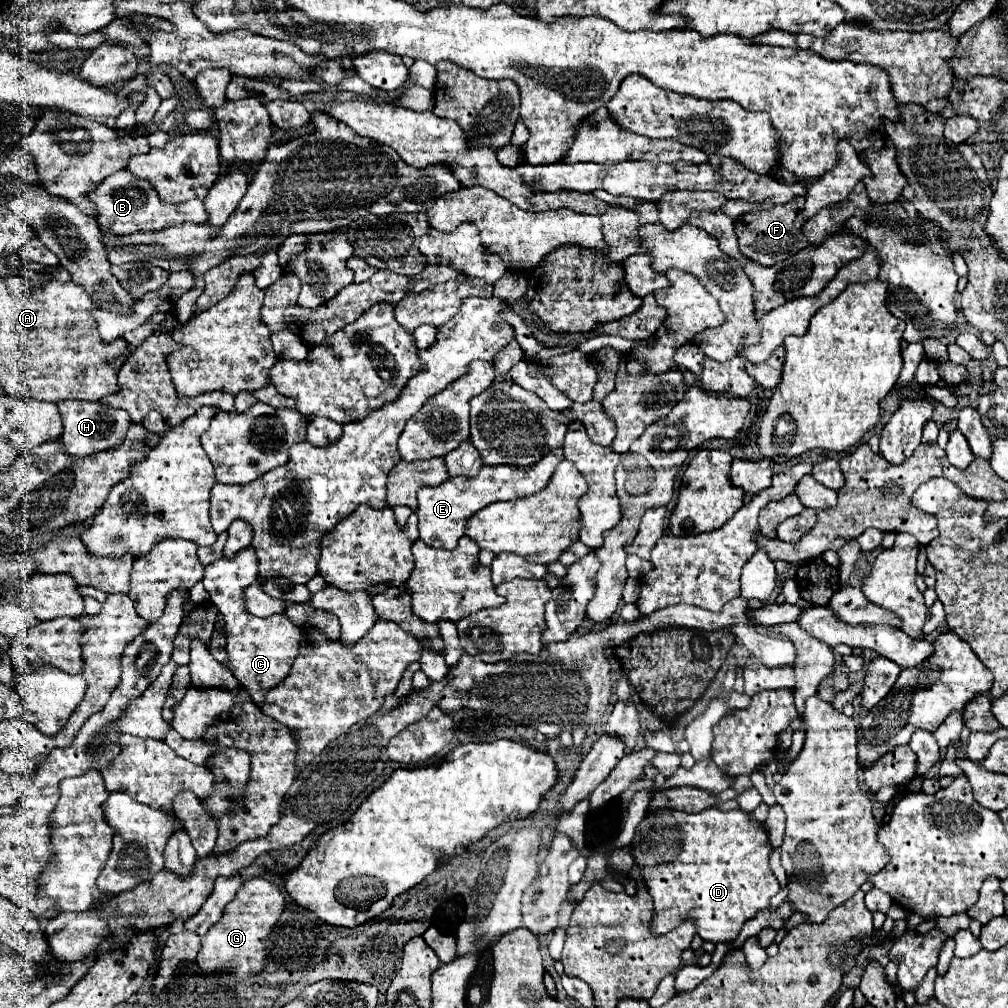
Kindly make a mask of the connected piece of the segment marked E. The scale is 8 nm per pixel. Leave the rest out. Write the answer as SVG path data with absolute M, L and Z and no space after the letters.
M553 450L543 460L539 460L533 468L527 468L527 470L517 470L513 466L483 466L475 478L455 476L455 478L447 478L439 486L421 488L419 490L419 510L417 510L421 540L433 548L453 550L465 532L465 524L469 516L473 516L475 512L479 512L481 508L493 502L515 500L515 498L531 496L543 490L549 484L561 460L563 460L563 450Z

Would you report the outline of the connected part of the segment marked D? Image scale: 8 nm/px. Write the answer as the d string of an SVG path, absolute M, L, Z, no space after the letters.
M663 808L651 812L637 826L631 848L633 860L639 866L641 878L653 898L651 932L657 936L671 932L683 920L693 920L699 928L697 934L703 940L713 944L731 942L737 938L743 922L769 908L769 900L779 892L779 882L769 870L771 844L765 826L759 824L753 814L743 810L723 812L719 808L707 808L703 812L689 814Z

